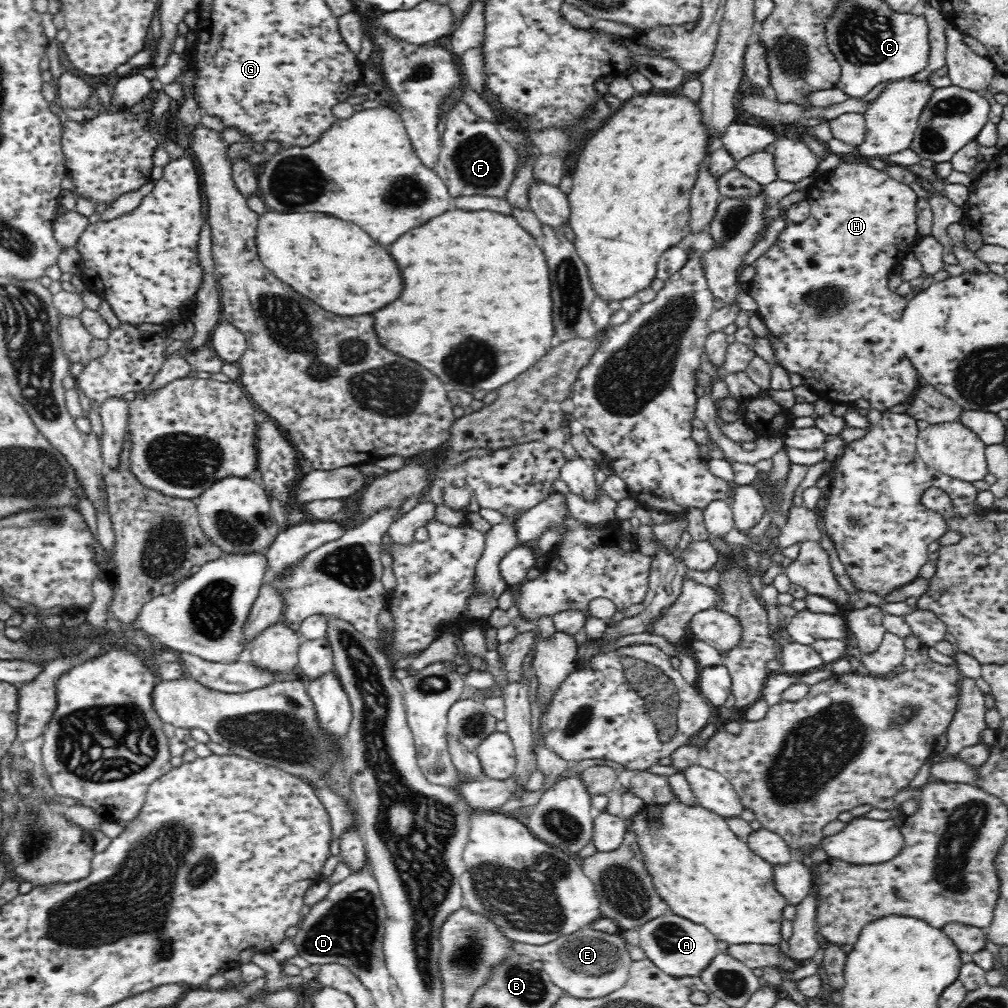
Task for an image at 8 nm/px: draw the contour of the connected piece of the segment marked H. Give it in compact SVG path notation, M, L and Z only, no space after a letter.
M841 161L834 170L822 174L808 188L806 196L806 201L809 203L808 218L800 224L788 222L776 242L755 261L757 275L750 282L748 294L758 303L758 315L766 326L770 345L774 347L780 364L786 367L790 374L798 373L799 376L802 376L803 384L808 385L824 401L848 403L864 399L869 401L872 409L880 412L887 411L891 407L906 403L920 382L919 374L898 342L902 334L900 327L908 296L896 294L888 289L887 285L891 273L899 267L901 260L916 246L916 238L919 236L916 226L918 196L910 185L898 182L886 174L886 171L875 169L864 162Z

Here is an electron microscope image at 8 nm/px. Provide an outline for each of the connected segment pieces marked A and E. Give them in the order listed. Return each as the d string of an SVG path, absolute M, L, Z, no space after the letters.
M661 915L636 928L640 935L639 948L658 968L672 976L699 976L699 972L719 954L716 938L706 930L679 915Z
M586 925L572 935L542 946L522 945L517 942L517 952L543 962L542 970L566 996L588 1000L606 996L626 982L629 966L633 961L626 945L622 936L600 932L592 925Z

